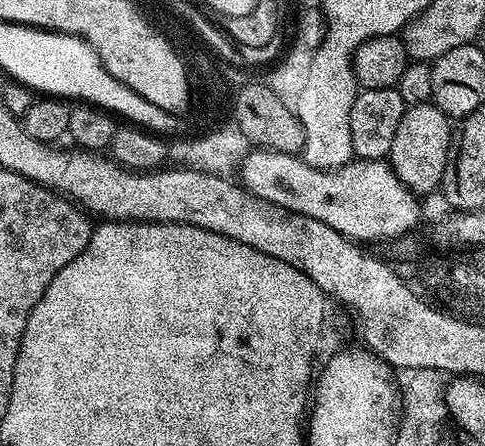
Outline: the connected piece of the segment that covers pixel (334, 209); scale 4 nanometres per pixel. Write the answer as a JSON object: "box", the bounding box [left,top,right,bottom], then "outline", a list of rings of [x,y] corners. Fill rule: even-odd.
{"box":[239,150,421,242],"outline":[[[250,150],[239,164],[241,177],[239,183],[245,191],[263,198],[267,202],[275,202],[275,206],[283,206],[288,212],[307,214],[327,226],[331,226],[341,236],[348,236],[354,242],[365,240],[400,240],[414,231],[413,227],[421,220],[421,204],[417,193],[407,187],[395,174],[395,170],[385,160],[352,159],[342,168],[326,170],[305,163],[300,155],[272,152],[266,150]]]}

